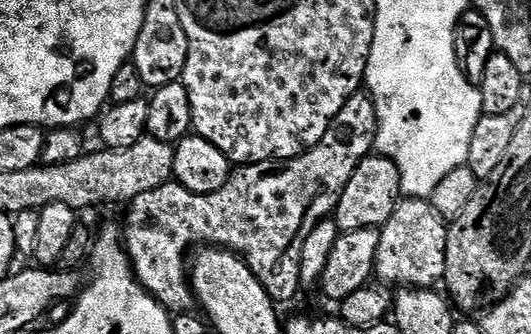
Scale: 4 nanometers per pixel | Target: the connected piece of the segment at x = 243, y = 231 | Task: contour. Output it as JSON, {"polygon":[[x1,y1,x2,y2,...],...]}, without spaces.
{"polygon":[[360,91,348,99,345,107,341,107,341,111,333,118,331,126,325,131,325,135,321,135,318,143,299,157,244,164,228,176,221,191,213,191,209,195,197,195,174,183,157,187,157,191,145,191,145,195,137,195,137,199,133,199,126,206,127,218,121,221,121,236,127,256,131,258,135,278,163,304,168,313,178,315,194,310,197,302,189,280,189,254,196,247,222,247,242,257,253,275,257,275,261,287,265,287,272,301,282,303,293,300,301,292,299,262,295,259,279,260,290,251,291,244,293,249,296,242,301,243,306,239,309,231,319,221,334,214,341,199,341,191,345,191,345,183,349,183,349,178,353,171,357,171,360,163,366,157,372,156,376,135,375,104,370,93]]}

